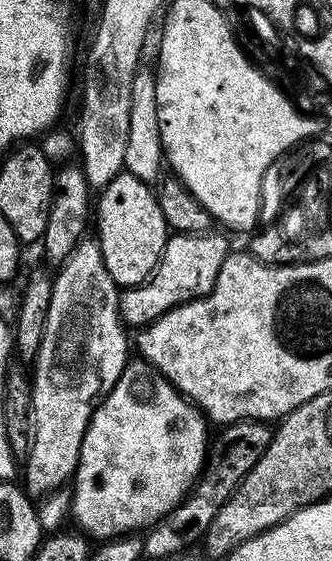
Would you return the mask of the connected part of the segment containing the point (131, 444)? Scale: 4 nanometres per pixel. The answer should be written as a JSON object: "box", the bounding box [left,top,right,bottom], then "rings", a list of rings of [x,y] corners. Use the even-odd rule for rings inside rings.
{"box":[70,357,209,541],"rings":[[[139,357],[133,358],[122,369],[122,377],[118,377],[114,389],[110,389],[108,396],[97,405],[82,437],[80,460],[70,483],[70,515],[76,518],[75,526],[96,541],[136,533],[141,530],[139,527],[151,528],[183,501],[200,478],[208,457],[208,427],[209,420],[196,404],[189,403],[149,363]]]}

